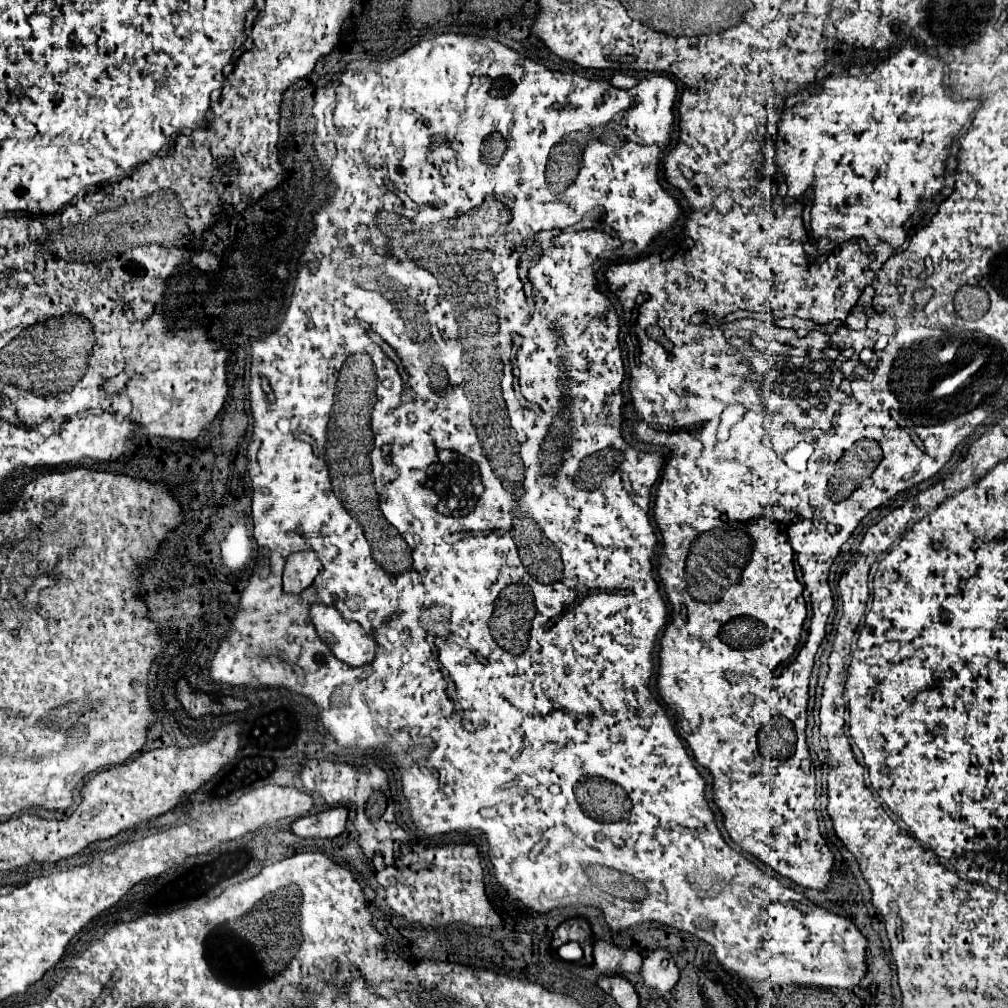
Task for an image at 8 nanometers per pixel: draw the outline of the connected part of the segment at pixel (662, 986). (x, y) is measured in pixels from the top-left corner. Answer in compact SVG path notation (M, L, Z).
M658 948L644 958L642 964L644 984L652 986L660 994L666 994L678 982L678 968L672 954L666 948Z

